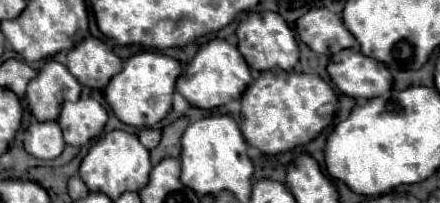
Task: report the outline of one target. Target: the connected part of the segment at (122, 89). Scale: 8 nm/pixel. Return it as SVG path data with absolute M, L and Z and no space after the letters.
M159 52L133 54L125 62L123 70L115 74L107 84L105 100L123 124L149 128L161 122L171 110L171 96L175 92L175 80L179 78L179 74L181 74L179 62L165 54L159 54Z

